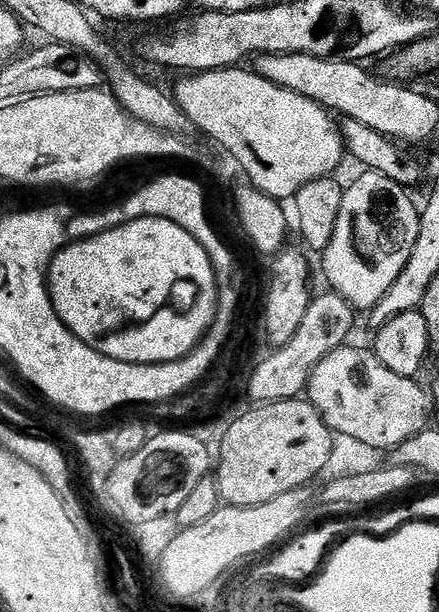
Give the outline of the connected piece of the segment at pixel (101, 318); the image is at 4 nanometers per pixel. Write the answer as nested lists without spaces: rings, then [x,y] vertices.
[[[139,218],[124,226],[106,230],[96,237],[65,244],[48,269],[48,294],[52,297],[58,319],[62,319],[62,323],[66,323],[66,327],[75,337],[82,339],[90,347],[94,347],[94,351],[98,351],[103,357],[131,365],[161,365],[189,357],[202,338],[208,334],[208,328],[216,320],[218,312],[218,286],[216,272],[210,263],[210,255],[204,250],[202,243],[198,243],[198,239],[194,239],[194,235],[190,235],[190,231],[182,231],[182,227],[178,227],[176,221],[158,218]]]

